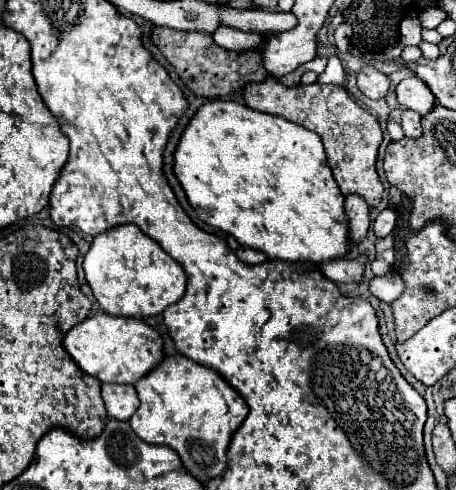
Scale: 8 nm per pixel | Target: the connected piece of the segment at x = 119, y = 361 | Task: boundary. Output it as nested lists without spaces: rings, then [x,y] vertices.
[[[94,315],[88,317],[84,323],[74,325],[66,337],[64,347],[76,361],[76,365],[96,377],[100,383],[136,383],[144,375],[148,375],[154,367],[162,363],[164,355],[164,341],[160,333],[144,323],[142,319],[130,317],[114,317],[114,315]]]

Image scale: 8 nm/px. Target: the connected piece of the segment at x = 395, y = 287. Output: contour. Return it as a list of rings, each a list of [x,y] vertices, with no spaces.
[[[390,271],[384,277],[374,277],[370,283],[370,293],[388,305],[402,295],[402,289],[404,289],[404,281],[396,271]]]

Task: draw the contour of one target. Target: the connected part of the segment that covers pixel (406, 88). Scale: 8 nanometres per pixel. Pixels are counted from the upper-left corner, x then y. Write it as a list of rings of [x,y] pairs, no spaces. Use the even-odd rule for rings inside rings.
[[[408,77],[402,83],[398,83],[396,95],[404,109],[416,111],[422,117],[428,115],[432,111],[432,107],[436,105],[430,89],[426,89],[426,85],[422,85],[422,81],[418,81],[418,77]]]

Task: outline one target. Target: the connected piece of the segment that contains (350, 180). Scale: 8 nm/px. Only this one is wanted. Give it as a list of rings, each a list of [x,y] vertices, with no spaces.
[[[266,77],[264,81],[250,83],[242,89],[244,103],[250,109],[280,115],[296,125],[302,125],[314,133],[324,143],[328,165],[332,167],[334,179],[340,185],[344,195],[358,193],[362,195],[370,207],[376,207],[382,199],[382,181],[376,173],[376,157],[382,143],[382,129],[374,115],[362,109],[354,99],[348,97],[336,85],[294,85],[286,87],[274,77]]]

